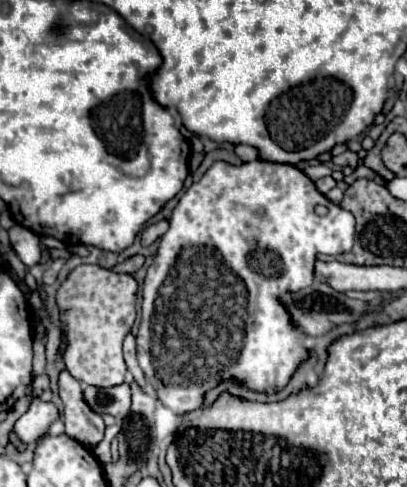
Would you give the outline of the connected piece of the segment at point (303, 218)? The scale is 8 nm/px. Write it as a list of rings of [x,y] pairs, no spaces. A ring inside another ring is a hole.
[[[253,160],[253,162],[245,162],[241,166],[231,166],[227,162],[215,162],[205,172],[205,176],[199,182],[195,182],[181,196],[181,200],[175,206],[169,222],[171,222],[171,226],[165,232],[165,236],[161,236],[159,252],[147,270],[147,278],[143,284],[143,314],[141,314],[141,326],[137,332],[137,360],[139,360],[141,370],[145,372],[147,382],[155,390],[155,396],[167,408],[171,408],[177,416],[181,416],[187,412],[203,410],[205,408],[205,392],[219,386],[223,380],[233,380],[235,384],[247,386],[253,392],[277,394],[279,390],[283,390],[289,384],[297,366],[309,360],[309,350],[303,346],[303,332],[297,326],[293,326],[291,314],[287,314],[287,310],[283,310],[279,296],[285,292],[295,292],[295,290],[301,290],[301,288],[307,288],[313,284],[313,276],[315,276],[313,266],[315,266],[315,254],[317,252],[321,252],[321,254],[343,254],[343,252],[351,250],[353,238],[355,238],[353,214],[349,210],[343,210],[339,204],[333,204],[331,200],[327,200],[315,188],[313,180],[309,180],[299,168],[295,168],[291,164],[273,164],[273,162],[265,162],[265,160]],[[317,204],[327,206],[329,214],[317,216],[315,214]]]

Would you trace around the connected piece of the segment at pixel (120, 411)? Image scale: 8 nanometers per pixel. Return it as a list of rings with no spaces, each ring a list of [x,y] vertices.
[[[123,382],[119,386],[111,388],[97,388],[97,386],[85,386],[83,388],[83,398],[87,398],[87,404],[93,406],[95,402],[95,412],[105,412],[111,416],[127,416],[129,406],[131,406],[131,384]]]

